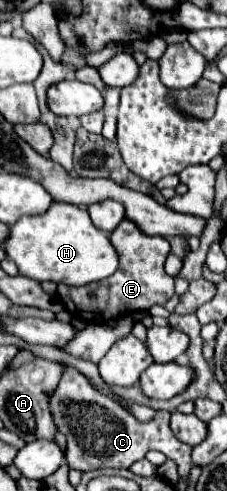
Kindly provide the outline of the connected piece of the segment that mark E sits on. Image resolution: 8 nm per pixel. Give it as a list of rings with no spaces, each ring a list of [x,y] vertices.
[[[123,220],[111,234],[111,244],[119,252],[119,268],[113,276],[87,286],[57,286],[57,294],[63,302],[63,306],[71,312],[71,316],[77,316],[91,324],[105,324],[109,320],[117,320],[125,314],[133,312],[147,312],[155,304],[167,304],[173,296],[175,280],[167,276],[165,272],[165,258],[171,252],[169,242],[163,236],[147,236],[143,234],[137,224],[131,220]]]

